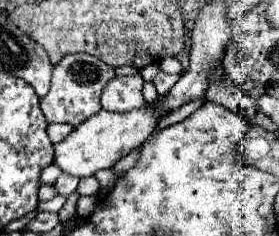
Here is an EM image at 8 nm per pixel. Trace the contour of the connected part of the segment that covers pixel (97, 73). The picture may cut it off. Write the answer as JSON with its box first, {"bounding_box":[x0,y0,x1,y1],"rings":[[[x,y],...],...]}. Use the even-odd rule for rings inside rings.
{"bounding_box":[40,53,114,125],"rings":[[[74,53],[66,55],[60,63],[54,65],[52,71],[52,81],[50,81],[50,91],[44,99],[40,99],[40,109],[46,117],[48,123],[70,123],[70,125],[80,125],[86,121],[90,115],[102,109],[100,105],[100,93],[108,79],[114,77],[114,67],[106,65],[98,57],[90,57],[88,53]]]}

